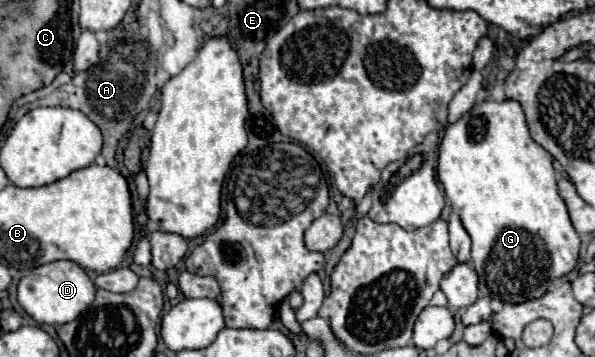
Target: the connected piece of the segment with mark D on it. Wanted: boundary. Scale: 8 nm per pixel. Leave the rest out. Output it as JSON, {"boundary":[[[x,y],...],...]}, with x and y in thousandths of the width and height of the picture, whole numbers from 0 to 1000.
{"boundary":[[[91,731],[57,748],[30,793],[30,849],[64,910],[104,910],[128,894],[158,838],[161,804],[148,770],[121,731]]]}

